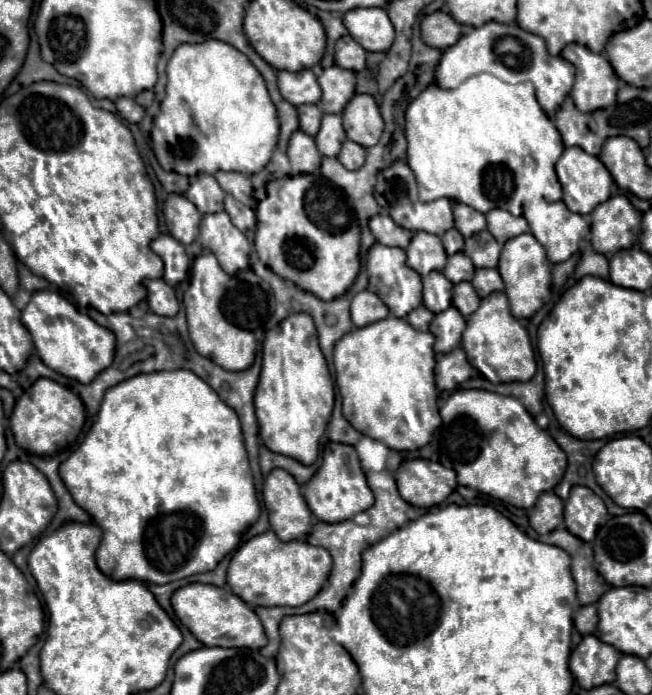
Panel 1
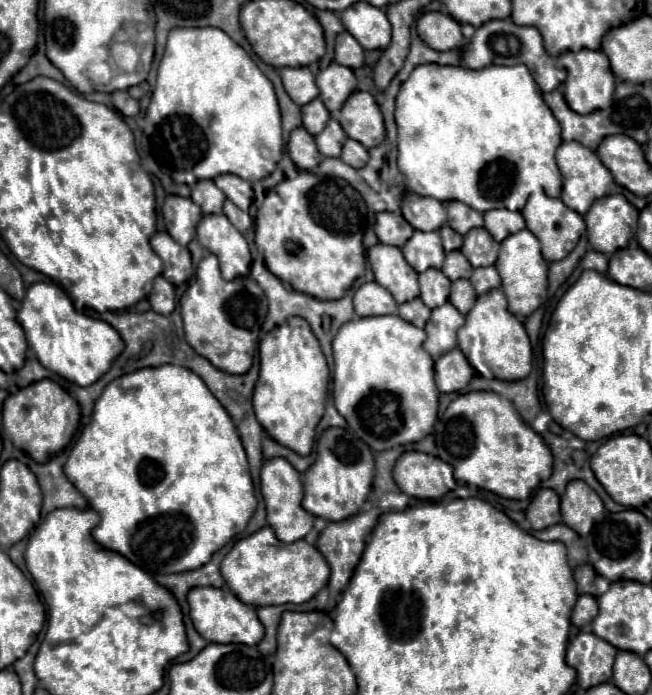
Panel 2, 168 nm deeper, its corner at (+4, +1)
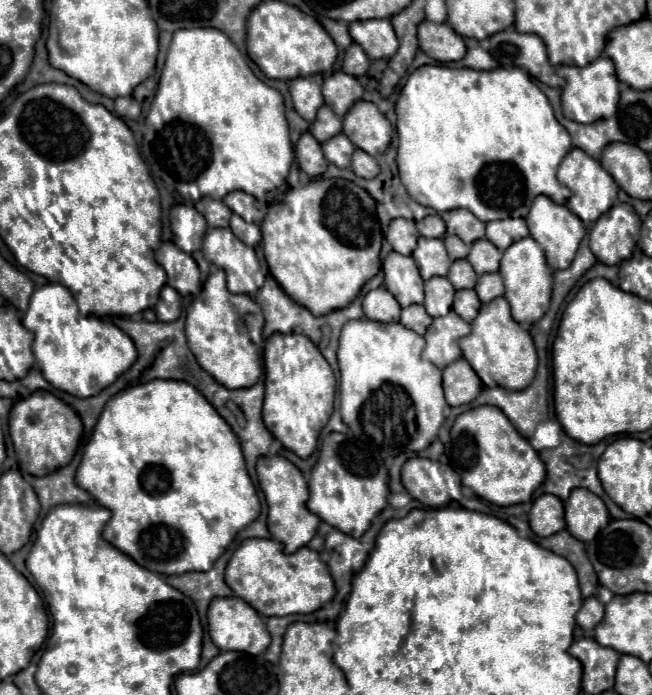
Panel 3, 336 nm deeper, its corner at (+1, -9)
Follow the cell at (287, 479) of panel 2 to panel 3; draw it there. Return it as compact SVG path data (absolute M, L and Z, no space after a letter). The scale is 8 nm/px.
M270 456L258 460L258 482L266 496L268 504L268 530L274 540L284 544L284 552L296 552L298 548L306 546L320 524L320 518L306 508L308 500L308 484L302 476L302 472L284 456Z

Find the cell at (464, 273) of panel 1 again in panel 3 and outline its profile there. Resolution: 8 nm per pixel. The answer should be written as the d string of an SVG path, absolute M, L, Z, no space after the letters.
M456 260L450 266L450 272L448 272L446 278L452 282L452 286L456 290L462 290L462 288L474 288L476 286L476 280L478 280L478 274L468 264L468 260Z

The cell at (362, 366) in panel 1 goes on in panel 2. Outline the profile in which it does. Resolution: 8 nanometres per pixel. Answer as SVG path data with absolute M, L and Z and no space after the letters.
M399 316L381 318L353 318L341 326L333 338L333 400L339 414L347 420L349 428L375 452L389 450L393 446L411 444L423 440L435 426L439 408L439 390L433 378L433 360L425 354L421 342L425 330L405 322Z

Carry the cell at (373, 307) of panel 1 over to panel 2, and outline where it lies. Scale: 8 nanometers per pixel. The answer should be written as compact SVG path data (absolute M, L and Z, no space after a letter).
M367 282L363 284L355 296L353 296L353 306L357 316L381 316L381 314L397 314L397 302L377 282Z

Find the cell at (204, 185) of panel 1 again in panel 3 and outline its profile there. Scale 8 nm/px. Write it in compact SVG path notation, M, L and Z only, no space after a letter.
M204 196L196 202L196 210L208 220L208 226L210 228L226 228L228 226L228 220L232 216L230 208L222 202L222 200L216 200L216 198L210 198L210 196Z

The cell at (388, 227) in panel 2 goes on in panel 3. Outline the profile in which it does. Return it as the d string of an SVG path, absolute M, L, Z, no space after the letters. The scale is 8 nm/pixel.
M404 218L392 220L388 234L386 234L386 240L394 252L410 254L418 242L418 230L414 226L414 220L404 220Z

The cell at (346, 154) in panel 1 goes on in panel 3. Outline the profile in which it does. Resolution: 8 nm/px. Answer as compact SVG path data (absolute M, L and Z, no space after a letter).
M358 148L352 154L352 166L350 168L360 178L374 178L380 172L376 158L370 156L370 154L366 154L364 150L358 150Z

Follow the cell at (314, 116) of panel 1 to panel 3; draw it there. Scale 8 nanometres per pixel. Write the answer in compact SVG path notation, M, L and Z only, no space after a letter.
M322 106L316 120L310 124L310 132L312 136L316 136L316 140L326 142L342 132L342 120L328 106Z

